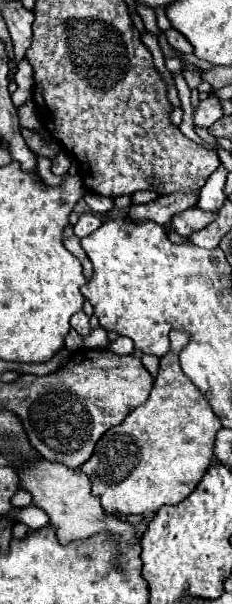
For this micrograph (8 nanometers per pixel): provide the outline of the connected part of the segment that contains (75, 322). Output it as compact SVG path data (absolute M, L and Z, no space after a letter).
M80 310L80 312L76 312L76 314L72 316L70 324L72 324L72 328L74 328L80 336L86 336L86 334L90 332L90 318L88 318L82 310Z

